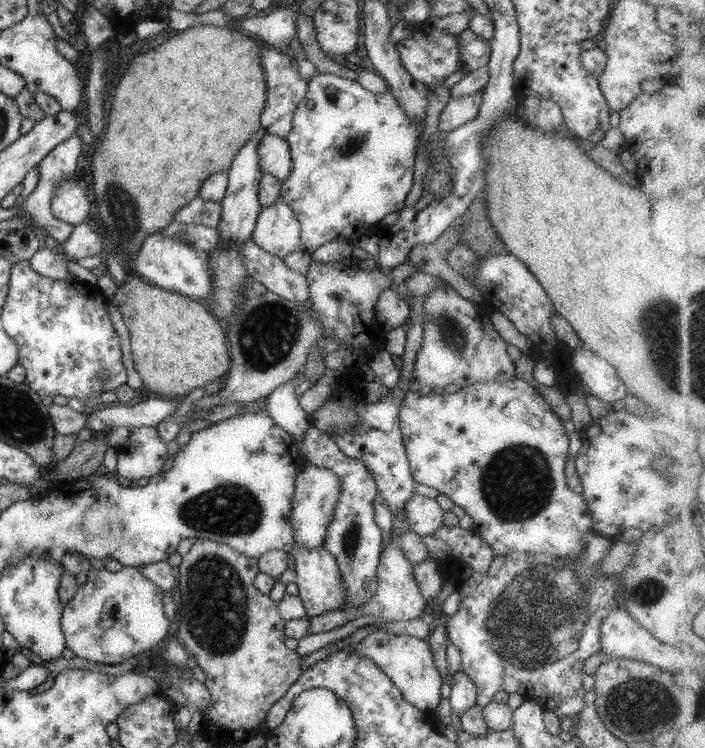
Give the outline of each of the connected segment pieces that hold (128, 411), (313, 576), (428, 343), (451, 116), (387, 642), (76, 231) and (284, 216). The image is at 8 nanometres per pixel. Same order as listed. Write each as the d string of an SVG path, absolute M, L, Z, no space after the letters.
M153 398L146 399L132 406L109 406L101 410L95 410L87 415L85 426L92 433L103 432L107 428L139 428L141 426L157 426L163 418L174 414L175 408L181 400Z
M323 545L311 550L293 547L291 553L296 574L294 582L297 584L298 597L301 599L306 614L313 616L341 608L347 600L347 596L345 596L347 588L343 586L335 558L323 548Z
M444 283L443 288L437 288L431 294L427 294L422 298L421 308L423 308L423 334L412 373L419 385L427 385L433 390L441 391L447 384L455 383L459 388L463 388L470 384L505 382L515 378L514 362L505 351L507 344L489 324L487 316L483 318L477 312L478 307L461 298L451 286Z
M483 89L461 98L449 98L438 116L439 133L451 132L460 124L469 122L478 111L481 104Z
M385 627L369 633L357 642L355 652L363 658L369 658L376 664L385 676L400 690L405 702L411 706L432 715L441 700L441 676L433 664L433 657L429 651L427 639L418 639L409 635L393 635L386 632Z
M81 223L73 227L71 236L67 236L67 240L58 247L67 261L76 262L88 256L103 256L105 243L100 234L97 234L93 228L89 228L89 224Z
M281 194L271 206L261 207L251 231L251 240L262 251L280 259L297 251L300 224Z

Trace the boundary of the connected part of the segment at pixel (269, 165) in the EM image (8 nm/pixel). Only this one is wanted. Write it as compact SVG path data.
M261 133L257 144L257 158L262 174L270 174L280 182L291 172L291 157L286 138Z

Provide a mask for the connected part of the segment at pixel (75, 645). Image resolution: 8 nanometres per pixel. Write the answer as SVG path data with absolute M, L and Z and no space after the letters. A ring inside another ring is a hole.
M90 566L85 574L85 583L62 606L60 616L66 647L75 656L103 664L119 664L163 644L170 625L163 613L163 591L133 567L122 566L117 572L109 572Z

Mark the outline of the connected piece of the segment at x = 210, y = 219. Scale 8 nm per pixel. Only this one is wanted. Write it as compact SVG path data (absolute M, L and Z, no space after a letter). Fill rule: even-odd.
M197 194L175 212L172 220L181 224L205 225L215 228L220 221L220 212L220 202L203 200Z

